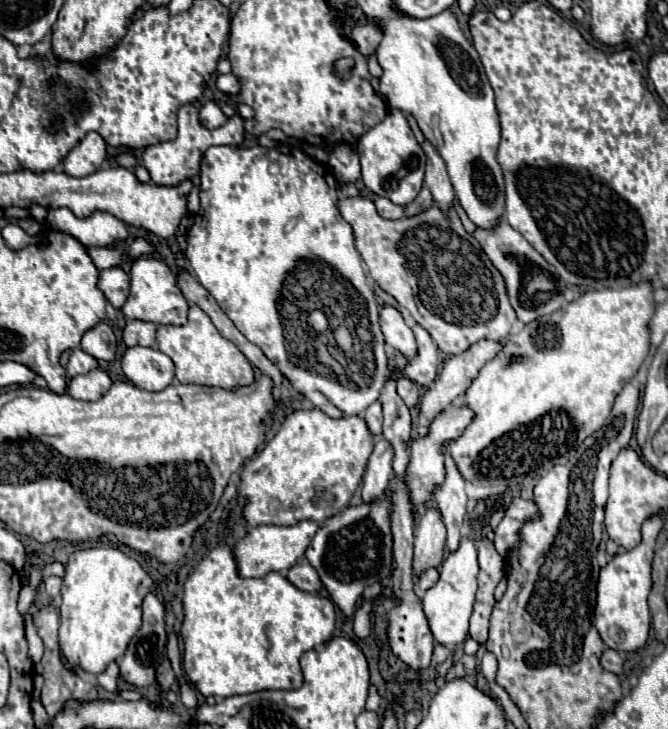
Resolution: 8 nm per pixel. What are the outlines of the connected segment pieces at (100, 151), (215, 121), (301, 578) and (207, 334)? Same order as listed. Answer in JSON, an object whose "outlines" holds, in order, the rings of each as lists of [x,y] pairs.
{"outlines":[[[[88,133],[78,147],[64,157],[64,173],[74,177],[86,177],[106,163],[106,143],[98,133]]],[[[208,101],[202,109],[200,109],[200,121],[204,127],[208,129],[216,129],[220,125],[226,123],[226,115],[220,111],[220,107],[214,101]]],[[[300,561],[294,567],[290,567],[286,579],[292,585],[296,585],[300,591],[306,591],[306,593],[318,593],[322,589],[322,581],[320,581],[316,569],[312,569],[312,565],[308,565],[308,561]]],[[[190,305],[188,323],[182,327],[174,325],[158,325],[158,347],[166,353],[176,365],[176,379],[180,383],[194,383],[194,385],[214,385],[222,389],[234,389],[242,385],[252,385],[254,369],[250,361],[240,353],[240,349],[224,339],[218,329],[212,325],[210,317],[198,307]]]]}

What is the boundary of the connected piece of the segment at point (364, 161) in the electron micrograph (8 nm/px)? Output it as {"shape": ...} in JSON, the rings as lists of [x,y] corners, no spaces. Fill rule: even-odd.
{"shape":[[[390,109],[382,123],[374,125],[368,133],[364,133],[364,137],[360,137],[356,149],[360,155],[362,179],[370,191],[388,197],[392,203],[402,207],[416,199],[424,181],[426,155],[420,149],[410,125],[406,129],[406,117],[402,115],[402,111]]]}

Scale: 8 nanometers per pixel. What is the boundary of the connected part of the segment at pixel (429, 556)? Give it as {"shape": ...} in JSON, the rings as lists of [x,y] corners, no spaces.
{"shape":[[[430,507],[416,527],[414,539],[414,575],[420,575],[428,567],[438,567],[444,557],[446,527],[438,507]]]}

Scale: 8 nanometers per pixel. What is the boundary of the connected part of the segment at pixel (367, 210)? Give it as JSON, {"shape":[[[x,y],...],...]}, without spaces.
{"shape":[[[360,195],[338,199],[338,209],[340,215],[354,229],[356,249],[368,265],[370,277],[378,283],[382,291],[392,295],[404,309],[410,311],[414,321],[432,335],[440,351],[444,351],[446,355],[458,355],[480,339],[500,341],[510,333],[510,327],[516,323],[518,317],[508,301],[506,283],[482,251],[480,243],[462,227],[454,209],[450,209],[450,215],[446,215],[442,209],[434,205],[414,217],[390,221],[382,219],[376,211],[376,205]]]}

